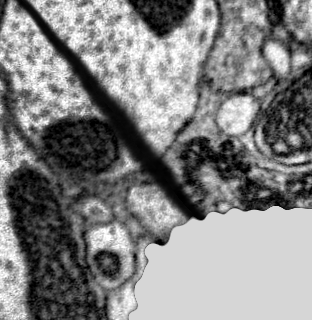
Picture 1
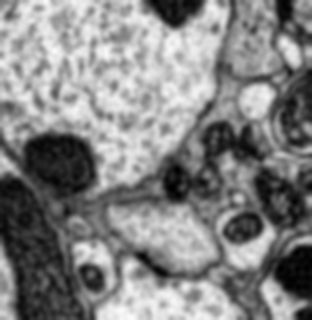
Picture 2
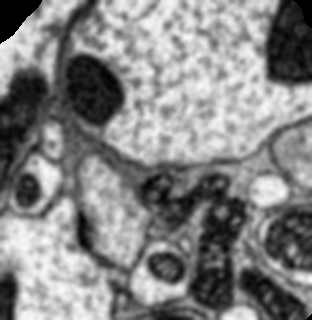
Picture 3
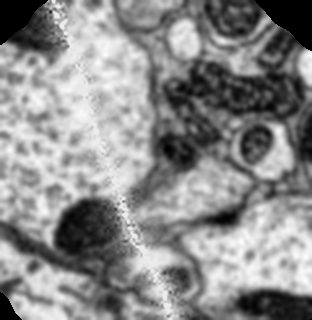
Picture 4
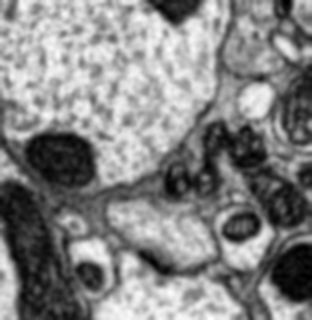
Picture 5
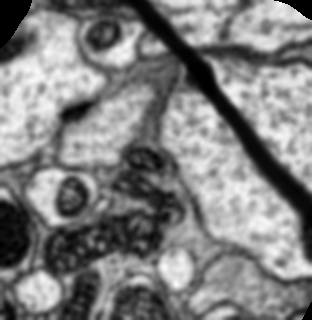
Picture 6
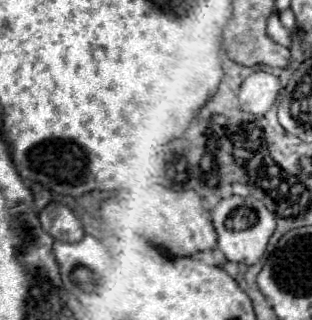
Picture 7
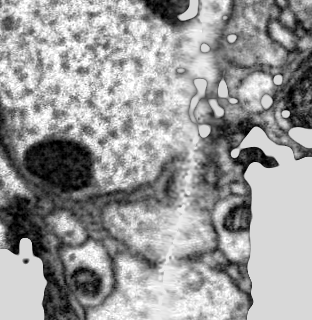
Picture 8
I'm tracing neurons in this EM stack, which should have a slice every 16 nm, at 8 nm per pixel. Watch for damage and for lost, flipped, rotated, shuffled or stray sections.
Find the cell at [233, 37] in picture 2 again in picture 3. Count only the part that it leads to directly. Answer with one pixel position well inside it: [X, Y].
[297, 150]

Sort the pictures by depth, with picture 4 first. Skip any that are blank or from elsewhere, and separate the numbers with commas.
4, 7, 6, 8, 3, 5, 1, 2

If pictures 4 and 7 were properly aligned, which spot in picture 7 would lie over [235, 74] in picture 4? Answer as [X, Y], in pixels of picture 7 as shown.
[272, 153]

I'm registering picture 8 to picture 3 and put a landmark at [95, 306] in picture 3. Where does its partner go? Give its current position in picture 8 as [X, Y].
[221, 297]

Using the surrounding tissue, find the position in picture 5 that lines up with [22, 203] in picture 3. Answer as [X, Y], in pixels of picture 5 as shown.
[95, 287]

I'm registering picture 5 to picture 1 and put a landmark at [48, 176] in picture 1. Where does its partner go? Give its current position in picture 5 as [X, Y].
[32, 188]

